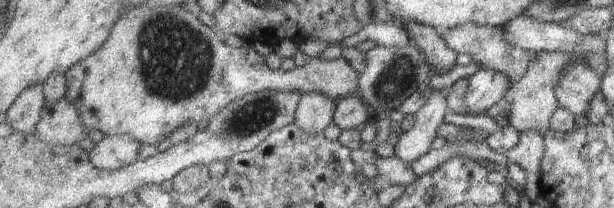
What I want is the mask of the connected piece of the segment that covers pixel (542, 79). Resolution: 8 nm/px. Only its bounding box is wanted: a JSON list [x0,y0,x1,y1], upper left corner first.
[509,51,590,135]

